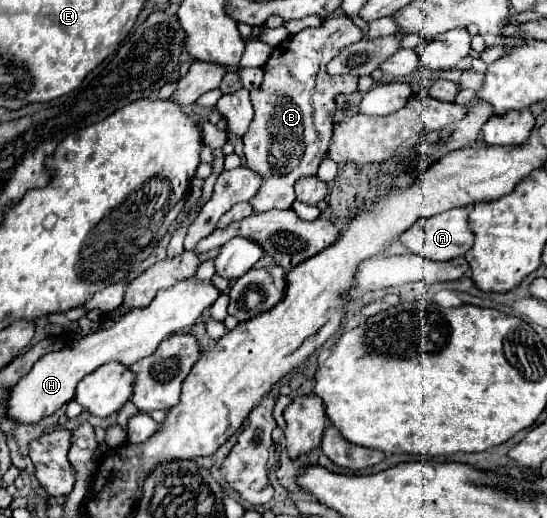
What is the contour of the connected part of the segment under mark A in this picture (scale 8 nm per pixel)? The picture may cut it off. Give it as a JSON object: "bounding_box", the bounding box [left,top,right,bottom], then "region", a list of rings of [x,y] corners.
{"bounding_box":[399,207,473,261],"region":[[[465,207],[461,209],[451,209],[445,211],[441,215],[429,217],[429,219],[421,219],[415,225],[411,225],[411,229],[403,231],[399,235],[399,241],[415,255],[431,259],[431,261],[447,261],[447,259],[455,259],[467,253],[467,249],[471,249],[473,245],[473,233],[469,229],[469,221],[467,221],[469,211]]]}

